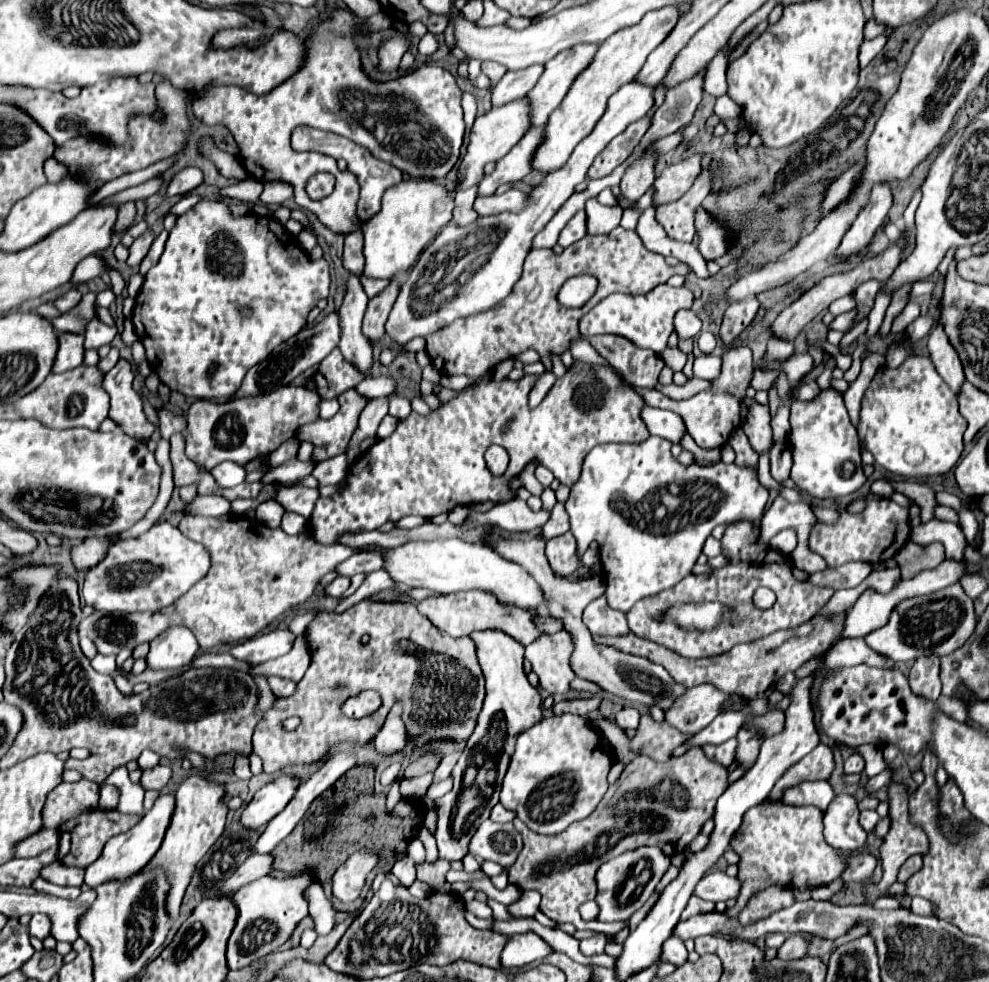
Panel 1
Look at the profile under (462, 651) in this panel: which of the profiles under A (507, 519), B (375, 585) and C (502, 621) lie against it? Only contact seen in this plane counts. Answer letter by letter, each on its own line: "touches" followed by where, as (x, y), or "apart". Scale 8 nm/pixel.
A: apart
B: touches (353, 604)
C: touches (437, 626)

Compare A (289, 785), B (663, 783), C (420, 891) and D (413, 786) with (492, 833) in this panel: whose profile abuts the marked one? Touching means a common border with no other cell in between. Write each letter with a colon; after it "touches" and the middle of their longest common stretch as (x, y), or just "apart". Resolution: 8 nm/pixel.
A: apart
B: touches (521, 848)
C: apart
D: apart

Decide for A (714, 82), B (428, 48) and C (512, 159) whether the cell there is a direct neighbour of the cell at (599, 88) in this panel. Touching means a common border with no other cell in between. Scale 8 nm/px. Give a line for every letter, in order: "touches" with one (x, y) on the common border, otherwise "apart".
A: apart
B: apart
C: touches (538, 147)

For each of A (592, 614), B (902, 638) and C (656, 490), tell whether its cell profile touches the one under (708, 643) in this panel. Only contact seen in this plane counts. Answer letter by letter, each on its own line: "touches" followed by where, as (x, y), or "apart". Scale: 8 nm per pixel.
A: touches (627, 622)
B: apart
C: touches (658, 593)

